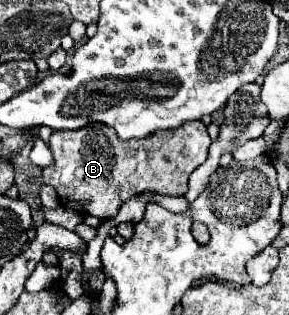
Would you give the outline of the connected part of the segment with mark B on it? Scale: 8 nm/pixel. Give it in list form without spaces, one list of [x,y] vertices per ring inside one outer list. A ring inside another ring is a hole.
[[[201,120],[195,124],[183,124],[183,128],[177,128],[177,132],[155,132],[155,136],[129,142],[117,140],[115,132],[111,132],[105,124],[89,124],[79,132],[53,132],[49,148],[55,156],[55,164],[43,168],[43,182],[55,188],[65,208],[97,218],[113,218],[117,216],[121,204],[133,194],[155,192],[163,196],[183,196],[183,192],[187,192],[191,172],[207,160],[209,144],[211,138],[207,134],[207,126]]]

